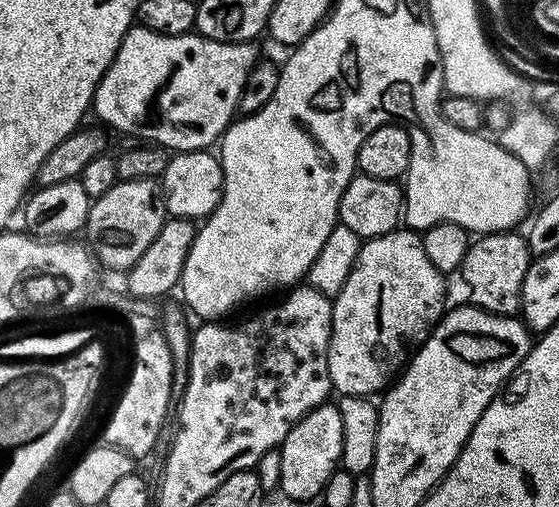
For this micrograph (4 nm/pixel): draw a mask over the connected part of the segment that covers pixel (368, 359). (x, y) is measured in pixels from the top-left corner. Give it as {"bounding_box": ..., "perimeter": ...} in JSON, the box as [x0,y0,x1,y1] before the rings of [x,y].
{"bounding_box":[328,229,447,397],"perimeter":[[[395,229],[361,244],[343,288],[332,299],[334,320],[328,345],[328,373],[330,386],[339,396],[374,397],[377,391],[385,392],[395,382],[407,362],[408,352],[421,344],[447,310],[446,279],[447,276],[428,261],[422,236],[415,230]]]}

